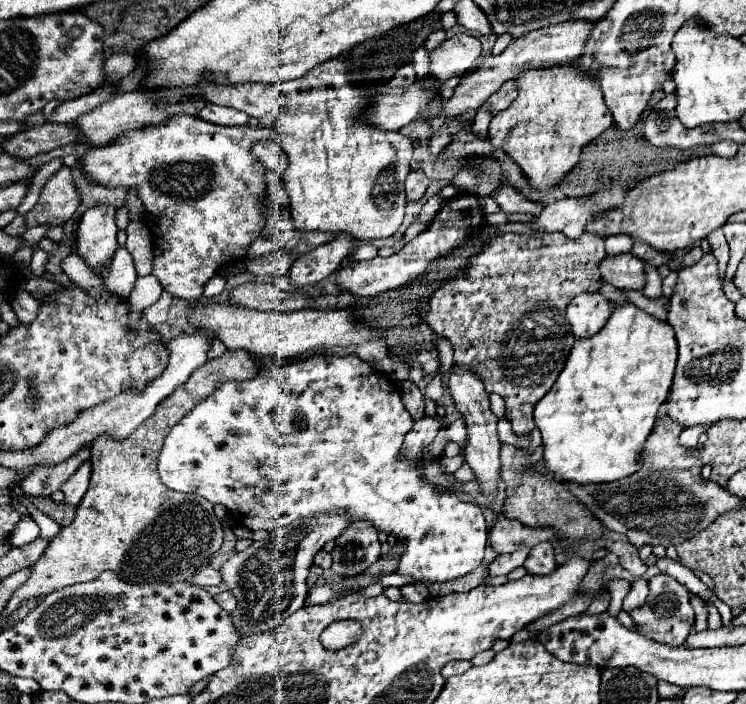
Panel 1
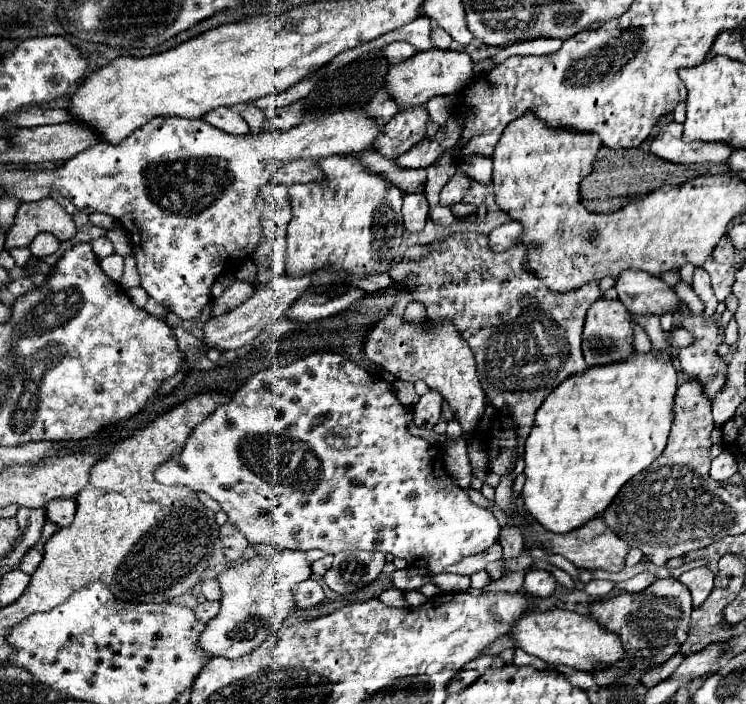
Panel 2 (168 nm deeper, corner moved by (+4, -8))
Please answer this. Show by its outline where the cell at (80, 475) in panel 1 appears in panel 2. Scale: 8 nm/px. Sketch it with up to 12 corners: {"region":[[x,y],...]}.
{"region":[[75,500],[45,506],[49,522],[65,528],[73,522]]}

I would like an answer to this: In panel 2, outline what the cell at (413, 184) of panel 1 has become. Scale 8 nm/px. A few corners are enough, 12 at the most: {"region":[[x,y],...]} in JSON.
{"region":[[405,194],[407,232],[421,232],[429,218],[423,194]]}

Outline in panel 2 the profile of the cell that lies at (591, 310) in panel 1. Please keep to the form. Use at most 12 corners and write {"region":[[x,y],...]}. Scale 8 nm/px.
{"region":[[593,302],[583,330],[587,366],[631,358],[631,312]]}

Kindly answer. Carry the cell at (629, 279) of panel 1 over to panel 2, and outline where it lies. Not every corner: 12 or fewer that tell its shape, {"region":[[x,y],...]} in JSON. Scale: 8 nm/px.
{"region":[[625,270],[615,288],[635,316],[675,314],[673,288],[645,272]]}

